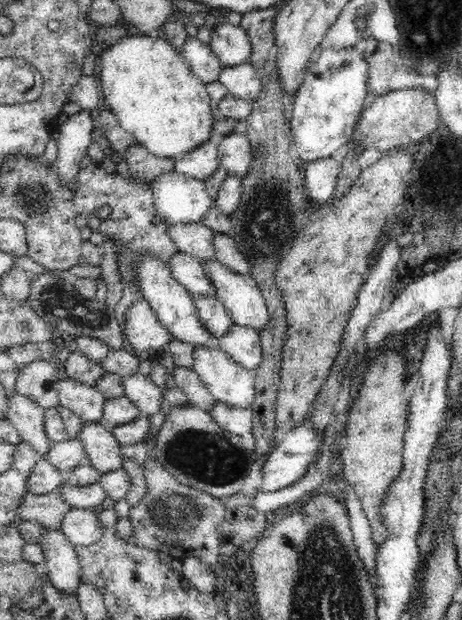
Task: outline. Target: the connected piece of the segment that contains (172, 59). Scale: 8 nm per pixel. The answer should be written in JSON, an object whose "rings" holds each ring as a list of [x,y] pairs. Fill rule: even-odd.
{"rings":[[[156,34],[151,36],[129,35],[127,38],[121,38],[121,40],[115,42],[109,50],[104,50],[100,58],[101,72],[99,72],[99,80],[101,80],[100,90],[102,90],[102,94],[104,94],[104,104],[106,108],[108,108],[116,116],[119,126],[122,129],[125,129],[128,133],[132,134],[136,144],[143,146],[146,150],[149,150],[153,156],[178,160],[183,158],[185,154],[189,154],[189,152],[197,148],[197,146],[201,146],[201,144],[205,144],[207,140],[211,140],[211,125],[217,118],[215,117],[215,110],[210,105],[210,96],[207,92],[206,85],[201,82],[199,78],[196,78],[195,74],[191,73],[187,62],[183,59],[182,53],[175,51],[175,48],[171,46],[167,40],[164,40]]]}

